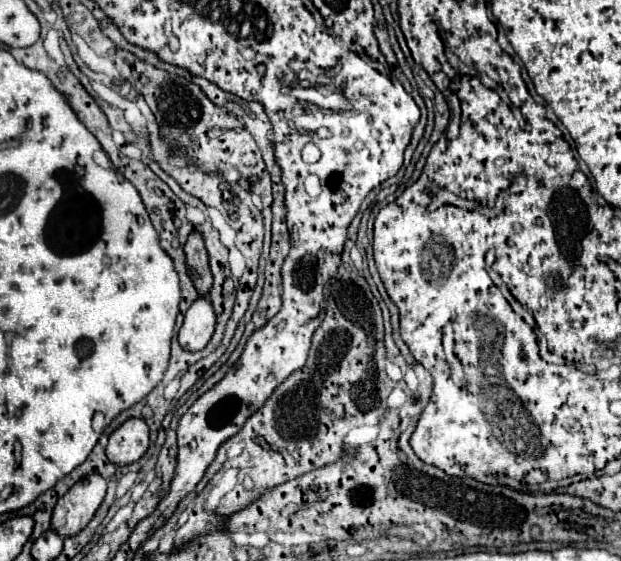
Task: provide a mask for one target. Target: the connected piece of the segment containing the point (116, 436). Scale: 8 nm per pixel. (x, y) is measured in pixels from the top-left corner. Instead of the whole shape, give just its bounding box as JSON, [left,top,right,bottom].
[106,418,148,466]

